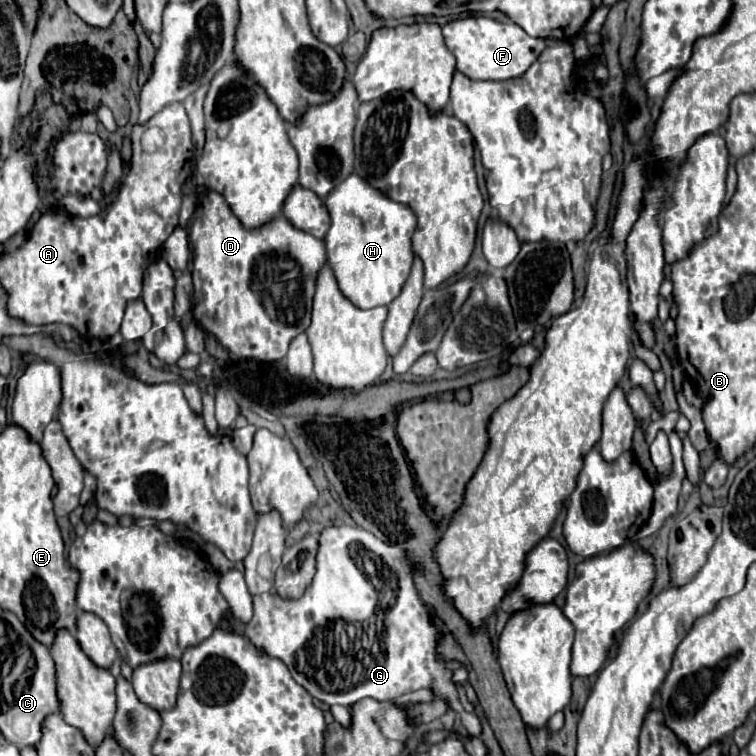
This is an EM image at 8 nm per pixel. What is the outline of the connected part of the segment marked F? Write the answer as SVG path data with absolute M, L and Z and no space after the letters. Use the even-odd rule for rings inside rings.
M471 15L465 19L449 21L447 25L443 25L443 37L445 45L457 59L457 69L471 79L483 81L505 81L523 75L545 49L543 39L527 35L519 25L501 23L485 15Z

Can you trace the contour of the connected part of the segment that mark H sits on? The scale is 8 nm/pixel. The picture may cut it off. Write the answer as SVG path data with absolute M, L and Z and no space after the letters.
M355 173L327 195L325 205L331 215L331 227L323 243L341 293L361 309L389 305L401 293L411 271L411 235L417 225L413 211L389 199Z

